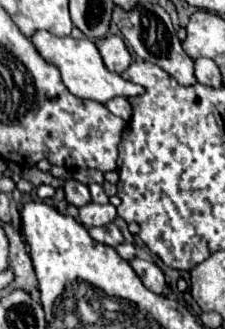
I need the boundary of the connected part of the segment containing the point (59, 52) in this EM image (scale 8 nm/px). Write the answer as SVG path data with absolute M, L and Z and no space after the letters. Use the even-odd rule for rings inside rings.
M37 31L31 37L31 43L45 61L49 61L51 65L55 65L61 71L61 79L63 79L65 87L81 99L93 99L93 101L99 101L99 103L107 103L113 97L133 97L133 95L143 93L143 87L133 85L133 83L121 79L121 75L107 71L101 55L99 55L99 49L89 39L55 37L49 31Z

